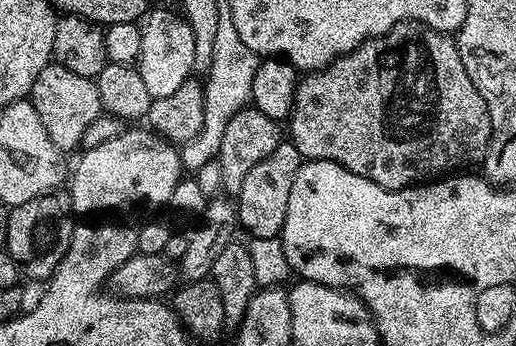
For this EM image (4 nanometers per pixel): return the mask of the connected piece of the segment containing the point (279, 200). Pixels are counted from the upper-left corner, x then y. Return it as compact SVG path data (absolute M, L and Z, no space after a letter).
M292 142L278 144L275 151L267 154L257 164L244 169L241 189L235 195L237 219L242 229L246 228L257 240L276 241L283 230L287 218L287 198L291 198L291 186L297 177L297 168L303 163Z

